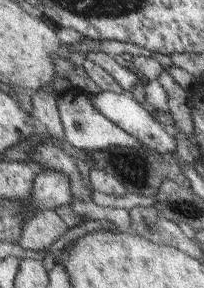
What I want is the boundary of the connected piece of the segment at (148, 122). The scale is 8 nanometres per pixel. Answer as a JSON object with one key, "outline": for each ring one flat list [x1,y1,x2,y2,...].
{"outline":[[100,91,90,96,94,109,157,153,173,152,175,137,171,128,158,124,147,110,138,106,129,93]]}

